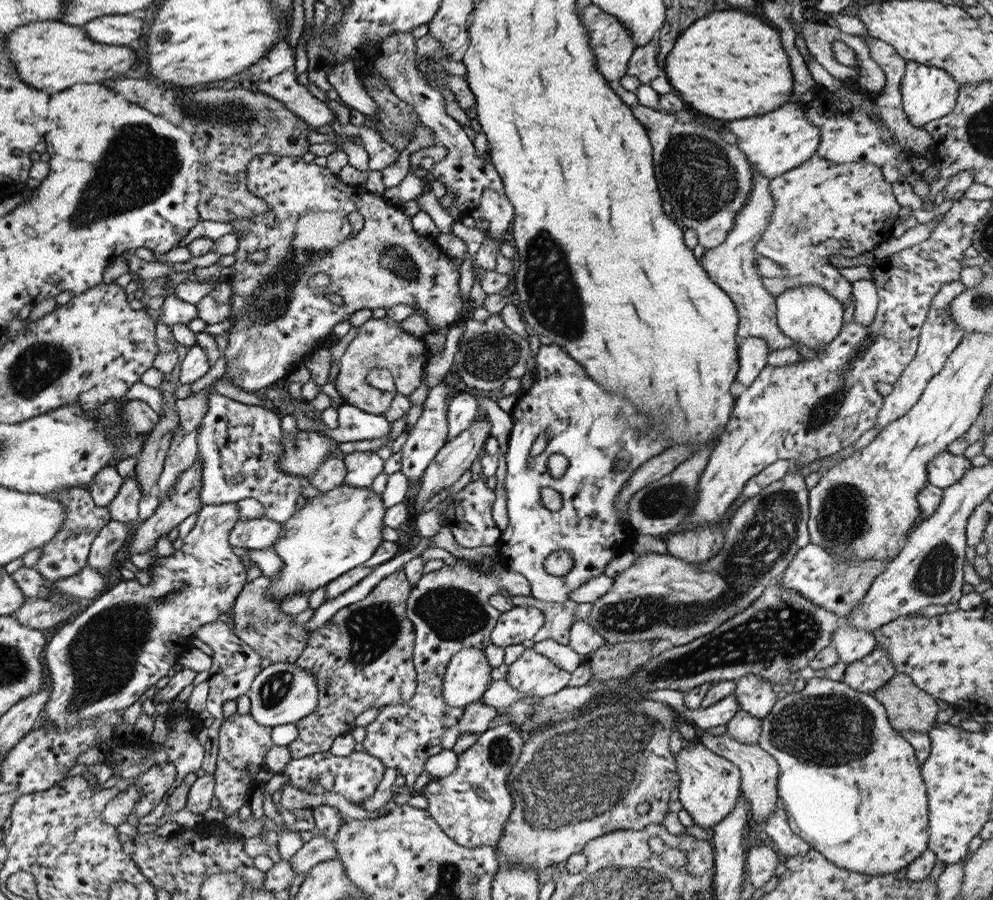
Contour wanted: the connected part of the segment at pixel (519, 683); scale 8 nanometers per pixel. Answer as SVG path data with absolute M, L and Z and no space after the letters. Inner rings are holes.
M527 648L516 661L508 665L505 679L513 689L527 696L546 697L568 686L570 673L533 648Z

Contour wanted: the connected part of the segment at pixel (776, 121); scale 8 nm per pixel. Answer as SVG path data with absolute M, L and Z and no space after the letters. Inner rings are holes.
M792 101L758 118L744 118L729 123L730 132L737 137L736 145L739 150L744 152L748 162L756 167L760 174L766 175L770 180L812 158L820 143L820 127L810 124L806 120L804 108L798 107Z

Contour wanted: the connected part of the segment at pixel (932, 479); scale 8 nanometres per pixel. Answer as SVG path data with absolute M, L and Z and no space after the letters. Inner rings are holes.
M946 449L933 456L927 464L927 482L941 489L956 484L971 466L970 459Z

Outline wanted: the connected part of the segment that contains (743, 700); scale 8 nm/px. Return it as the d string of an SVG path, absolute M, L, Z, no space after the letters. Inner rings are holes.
M747 674L746 676L740 677L736 680L736 691L734 691L734 696L736 696L736 702L742 710L749 712L753 717L762 720L771 710L772 707L776 705L777 698L776 692L772 690L773 684L768 682L764 677L760 675Z

